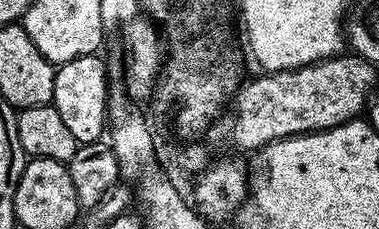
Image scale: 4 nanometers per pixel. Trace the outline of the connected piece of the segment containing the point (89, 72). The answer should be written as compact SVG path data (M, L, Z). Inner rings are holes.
M99 54L87 55L86 57L74 57L74 61L66 61L56 67L54 77L54 93L52 94L51 106L58 109L62 121L70 129L71 135L77 144L101 142L103 133L108 123L108 71L106 63Z

